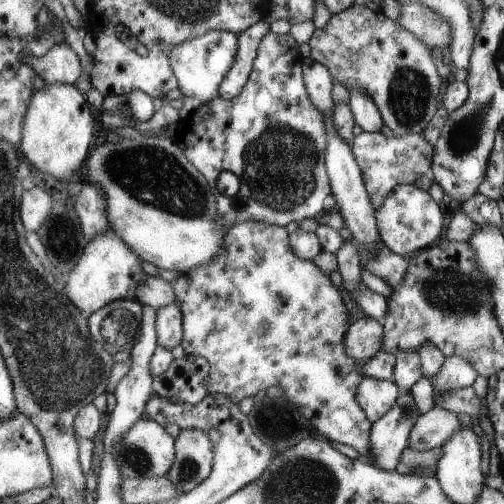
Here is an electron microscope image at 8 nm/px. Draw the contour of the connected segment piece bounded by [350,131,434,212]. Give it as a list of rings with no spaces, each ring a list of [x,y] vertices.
[[[361,132],[350,143],[351,153],[362,174],[362,181],[370,198],[371,206],[377,212],[390,192],[399,184],[413,184],[421,175],[430,170],[434,148],[421,134],[403,134],[387,138],[378,132]]]

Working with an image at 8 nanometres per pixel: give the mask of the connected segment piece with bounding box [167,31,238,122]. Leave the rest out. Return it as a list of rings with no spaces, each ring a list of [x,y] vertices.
[[[210,31],[171,46],[167,54],[169,68],[177,80],[179,92],[183,94],[183,106],[178,110],[180,122],[201,104],[207,104],[211,98],[218,96],[219,84],[235,60],[237,44],[238,36],[231,32]]]

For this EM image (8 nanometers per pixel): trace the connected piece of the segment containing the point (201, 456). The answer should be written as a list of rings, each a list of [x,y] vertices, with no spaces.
[[[183,429],[175,436],[175,460],[167,480],[183,493],[190,492],[208,475],[212,466],[211,440],[207,432]]]

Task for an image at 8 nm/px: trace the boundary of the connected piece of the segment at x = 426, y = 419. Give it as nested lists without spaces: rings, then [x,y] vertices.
[[[433,406],[420,414],[409,432],[406,448],[420,452],[441,446],[455,430],[463,428],[464,419],[449,410]]]

